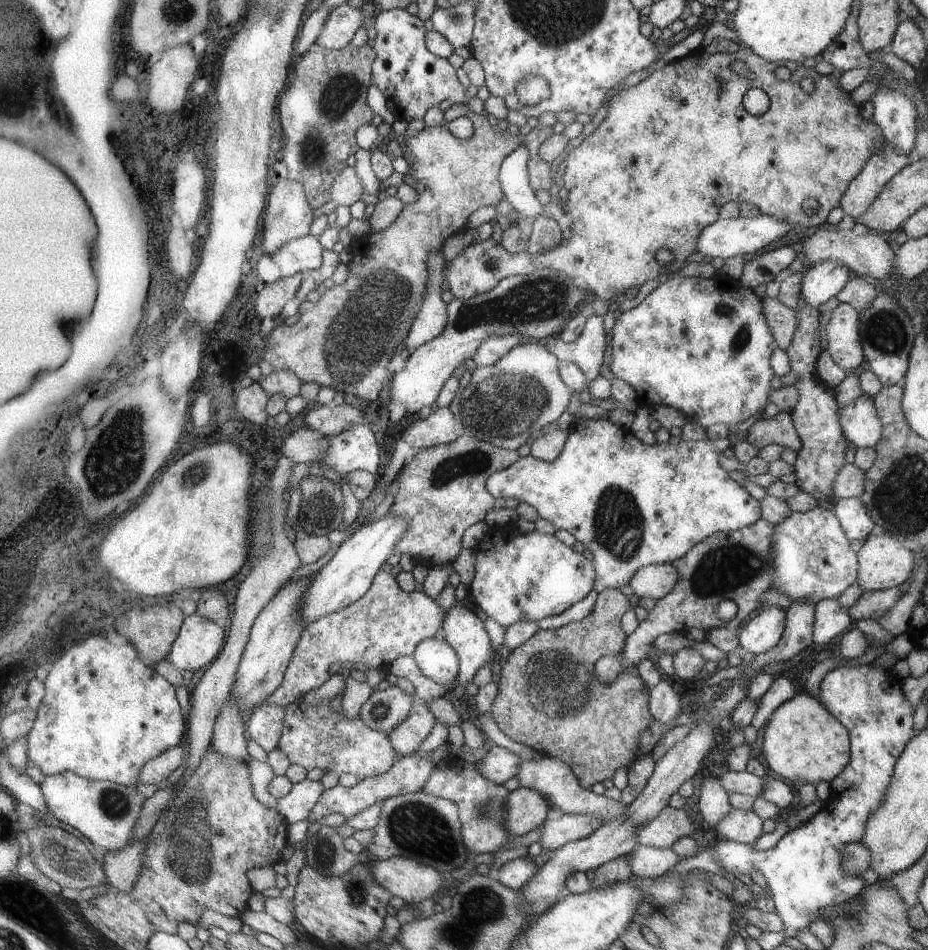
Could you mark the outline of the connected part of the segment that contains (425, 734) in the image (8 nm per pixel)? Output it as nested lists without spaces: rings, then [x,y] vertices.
[[[417,702],[411,716],[393,732],[389,732],[389,736],[393,746],[403,754],[403,758],[407,758],[419,750],[419,746],[433,734],[437,724],[439,718],[433,714],[433,710],[425,702]]]

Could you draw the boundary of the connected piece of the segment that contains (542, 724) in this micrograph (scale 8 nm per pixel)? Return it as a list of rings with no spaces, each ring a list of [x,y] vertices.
[[[601,590],[595,608],[587,618],[557,630],[539,630],[531,640],[511,652],[501,670],[499,696],[495,702],[495,720],[499,722],[501,730],[515,742],[531,746],[547,758],[569,762],[569,766],[573,766],[581,778],[585,790],[597,782],[603,782],[605,778],[611,780],[619,766],[633,764],[639,734],[653,722],[647,706],[649,690],[637,678],[637,668],[627,668],[611,684],[599,684],[597,680],[597,660],[603,656],[621,656],[627,636],[621,632],[619,618],[627,608],[629,600],[621,590]]]

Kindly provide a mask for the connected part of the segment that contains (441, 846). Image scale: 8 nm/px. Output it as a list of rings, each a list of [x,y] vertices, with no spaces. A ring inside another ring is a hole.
[[[415,792],[403,794],[385,800],[379,824],[375,826],[375,840],[367,848],[369,856],[375,860],[389,860],[389,858],[413,858],[427,866],[433,866],[445,874],[451,874],[455,868],[465,866],[469,848],[465,844],[463,834],[463,818],[461,806],[453,800]]]

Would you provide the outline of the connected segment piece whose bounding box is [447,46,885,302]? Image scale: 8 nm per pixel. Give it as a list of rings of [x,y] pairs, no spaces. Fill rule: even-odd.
[[[743,46],[733,54],[725,52],[713,56],[699,48],[655,70],[639,84],[615,92],[603,122],[579,146],[569,150],[565,174],[561,178],[563,186],[569,190],[567,210],[573,216],[573,232],[567,246],[539,256],[529,250],[513,254],[503,242],[497,244],[495,240],[477,242],[447,264],[449,290],[455,298],[471,300],[491,292],[509,276],[529,276],[543,268],[555,268],[571,274],[575,280],[583,280],[583,286],[589,288],[595,298],[615,302],[623,298],[627,288],[641,290],[641,284],[657,280],[659,274],[677,276],[677,272],[685,268],[687,256],[695,252],[699,234],[717,222],[719,210],[729,202],[753,204],[761,214],[793,226],[803,226],[805,230],[823,224],[827,214],[839,206],[849,182],[857,178],[861,168],[869,162],[869,156],[883,150],[883,144],[885,140],[875,120],[863,120],[861,108],[853,104],[849,94],[839,92],[837,82],[829,80],[829,76],[819,76],[813,68],[803,68],[799,62],[767,62]],[[733,60],[745,62],[751,78],[735,74],[729,68]],[[779,66],[789,68],[791,76],[787,80],[777,80],[773,76]],[[801,78],[811,78],[815,82],[813,92],[805,94],[799,88]],[[749,88],[761,88],[769,96],[769,110],[765,114],[749,116],[743,110],[741,96]],[[805,198],[817,200],[819,206],[815,214],[807,216],[801,210]],[[659,248],[673,252],[673,262],[669,266],[659,266],[655,262],[655,252]]]

